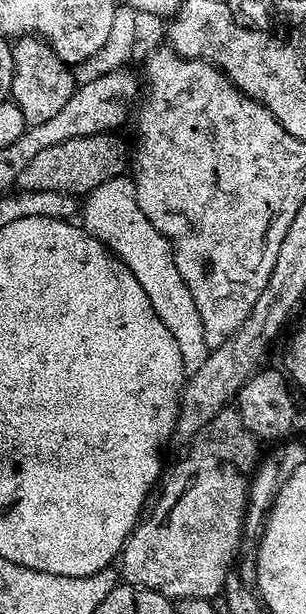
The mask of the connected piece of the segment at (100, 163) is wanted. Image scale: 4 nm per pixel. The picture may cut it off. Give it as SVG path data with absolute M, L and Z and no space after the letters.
M109 131L92 133L85 137L70 137L53 147L45 147L38 155L33 155L29 167L21 171L17 185L24 189L61 189L83 193L95 189L103 181L120 176L129 165L129 149L123 146L119 137Z

